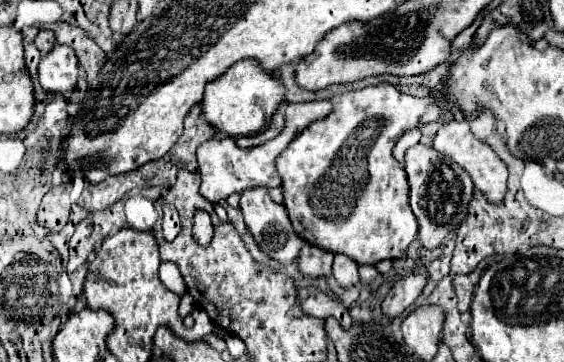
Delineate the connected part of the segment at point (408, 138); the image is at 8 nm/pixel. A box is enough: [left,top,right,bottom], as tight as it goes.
[394,128,422,162]

